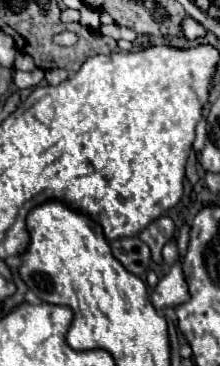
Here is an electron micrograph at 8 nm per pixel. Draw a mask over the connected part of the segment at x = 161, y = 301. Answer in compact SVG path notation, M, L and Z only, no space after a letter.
M177 260L171 266L171 272L159 280L155 290L150 293L150 299L153 306L159 310L179 306L189 300L189 286L183 276L181 260Z

